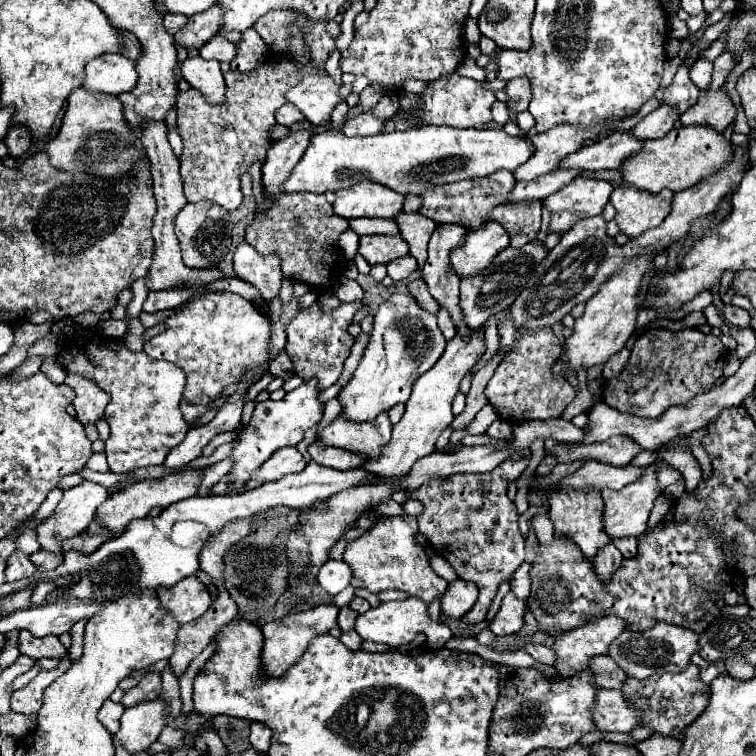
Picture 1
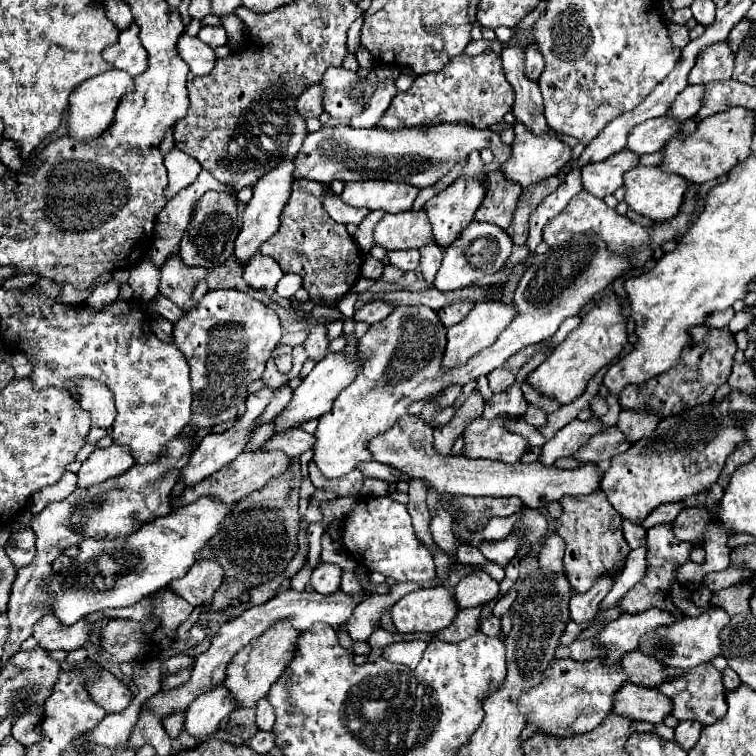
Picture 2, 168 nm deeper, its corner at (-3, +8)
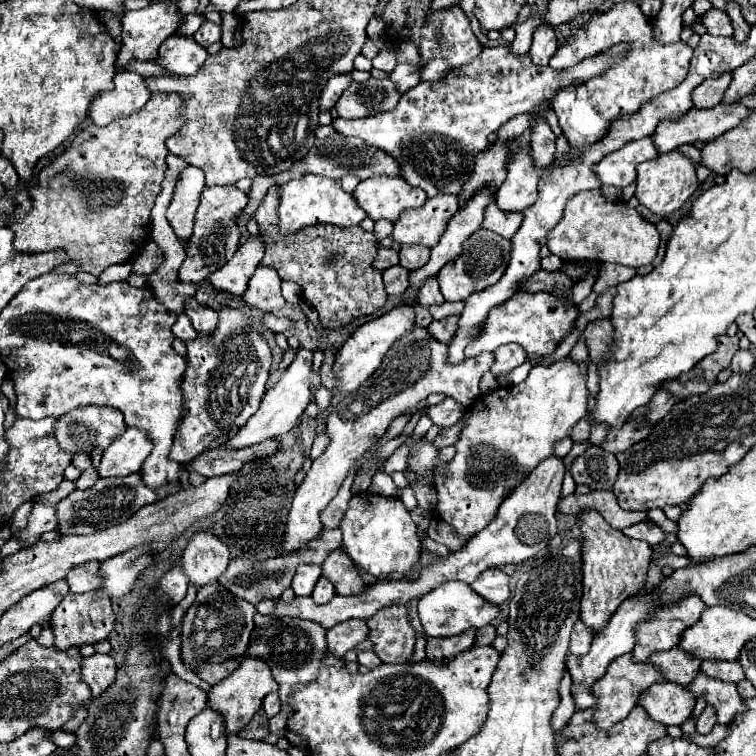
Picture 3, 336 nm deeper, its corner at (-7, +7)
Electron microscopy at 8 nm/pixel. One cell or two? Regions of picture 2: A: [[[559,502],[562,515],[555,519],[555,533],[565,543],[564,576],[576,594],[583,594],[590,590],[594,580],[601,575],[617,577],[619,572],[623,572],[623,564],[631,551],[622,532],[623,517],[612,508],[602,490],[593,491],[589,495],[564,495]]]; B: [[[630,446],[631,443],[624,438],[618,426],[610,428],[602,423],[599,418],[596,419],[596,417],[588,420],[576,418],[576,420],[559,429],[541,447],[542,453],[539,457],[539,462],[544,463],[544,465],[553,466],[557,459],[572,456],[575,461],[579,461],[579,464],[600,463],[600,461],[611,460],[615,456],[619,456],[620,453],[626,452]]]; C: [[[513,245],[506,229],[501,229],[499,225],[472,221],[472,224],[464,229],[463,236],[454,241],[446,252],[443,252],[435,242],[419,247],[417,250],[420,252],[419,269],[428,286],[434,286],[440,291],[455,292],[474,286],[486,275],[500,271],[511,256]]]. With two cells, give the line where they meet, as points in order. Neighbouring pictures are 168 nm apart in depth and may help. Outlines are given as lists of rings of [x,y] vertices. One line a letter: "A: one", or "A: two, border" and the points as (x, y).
A: one
B: two, border (610, 428), (592, 436), (571, 455)
C: two, border (443, 252), (440, 266), (435, 272), (432, 281), (433, 285)

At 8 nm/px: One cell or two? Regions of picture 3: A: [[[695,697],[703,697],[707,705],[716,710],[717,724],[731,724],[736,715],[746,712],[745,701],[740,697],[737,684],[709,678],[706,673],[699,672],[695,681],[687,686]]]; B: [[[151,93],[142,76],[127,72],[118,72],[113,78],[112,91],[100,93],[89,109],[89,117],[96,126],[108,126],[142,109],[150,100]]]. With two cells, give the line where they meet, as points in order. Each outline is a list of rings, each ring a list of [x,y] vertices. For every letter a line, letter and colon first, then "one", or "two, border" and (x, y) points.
A: one
B: one

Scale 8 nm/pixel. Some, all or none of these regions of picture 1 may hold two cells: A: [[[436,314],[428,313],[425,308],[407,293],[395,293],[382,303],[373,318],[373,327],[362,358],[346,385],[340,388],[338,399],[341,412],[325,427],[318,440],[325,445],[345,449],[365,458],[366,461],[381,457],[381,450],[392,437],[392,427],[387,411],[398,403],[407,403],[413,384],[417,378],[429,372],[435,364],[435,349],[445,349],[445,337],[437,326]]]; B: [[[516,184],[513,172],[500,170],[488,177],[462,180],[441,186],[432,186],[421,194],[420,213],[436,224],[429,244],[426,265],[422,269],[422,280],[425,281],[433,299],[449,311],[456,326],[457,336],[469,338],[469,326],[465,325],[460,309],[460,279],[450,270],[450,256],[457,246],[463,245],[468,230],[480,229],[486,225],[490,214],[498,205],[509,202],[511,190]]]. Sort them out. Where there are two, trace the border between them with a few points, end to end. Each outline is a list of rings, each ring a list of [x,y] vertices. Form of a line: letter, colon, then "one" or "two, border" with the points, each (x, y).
A: two, border (386, 412), (381, 412), (372, 421), (355, 422), (341, 416), (338, 417)
B: two, border (436, 224), (458, 222), (463, 224), (467, 230)

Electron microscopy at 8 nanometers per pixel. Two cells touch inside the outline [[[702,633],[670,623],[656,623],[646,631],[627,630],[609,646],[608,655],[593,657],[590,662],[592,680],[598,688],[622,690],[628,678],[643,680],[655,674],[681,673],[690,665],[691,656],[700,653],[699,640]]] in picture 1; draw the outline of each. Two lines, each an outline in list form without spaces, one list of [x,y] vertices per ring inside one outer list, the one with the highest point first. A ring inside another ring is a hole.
[[[660,622],[646,631],[624,631],[609,646],[608,656],[625,670],[628,678],[643,680],[655,674],[681,673],[690,665],[691,656],[700,653],[701,637],[702,633]]]
[[[608,655],[593,657],[590,662],[592,680],[598,688],[609,690],[622,690],[624,681],[628,679],[625,670],[617,665]]]

